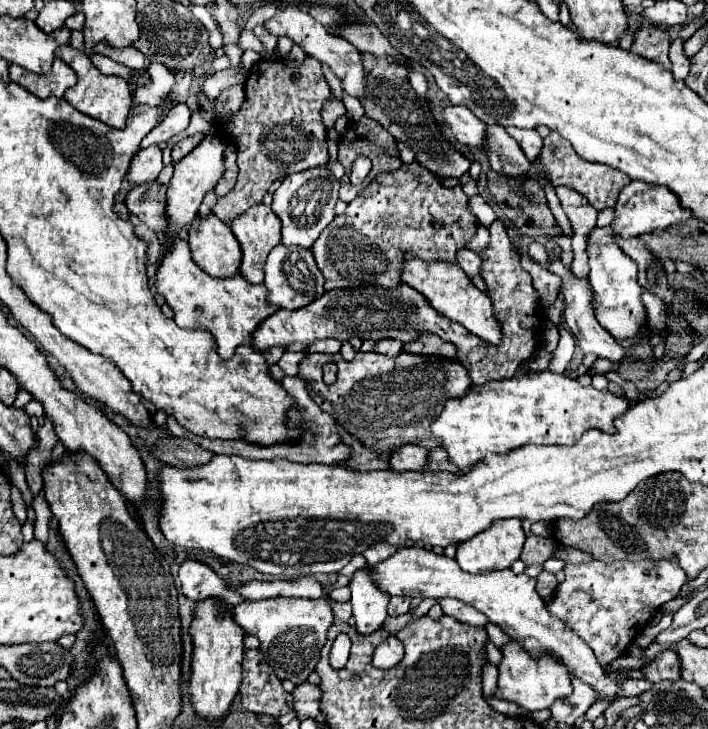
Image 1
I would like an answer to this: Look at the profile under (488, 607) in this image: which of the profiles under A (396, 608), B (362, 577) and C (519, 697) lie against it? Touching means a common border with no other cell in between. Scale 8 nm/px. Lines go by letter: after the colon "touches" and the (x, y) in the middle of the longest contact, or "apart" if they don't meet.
A: touches (401, 595)
B: touches (376, 584)
C: touches (541, 653)

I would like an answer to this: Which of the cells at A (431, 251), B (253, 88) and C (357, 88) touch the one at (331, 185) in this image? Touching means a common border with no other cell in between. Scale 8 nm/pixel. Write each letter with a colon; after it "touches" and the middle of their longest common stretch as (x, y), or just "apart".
A: touches (321, 231)
B: touches (306, 170)
C: apart

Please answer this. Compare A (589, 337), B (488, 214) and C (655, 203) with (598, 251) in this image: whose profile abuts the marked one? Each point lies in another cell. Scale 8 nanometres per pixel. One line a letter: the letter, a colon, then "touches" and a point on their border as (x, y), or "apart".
A: touches (601, 324)
B: apart
C: touches (601, 243)

